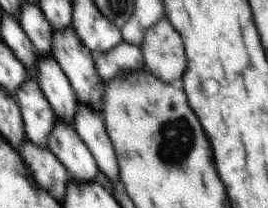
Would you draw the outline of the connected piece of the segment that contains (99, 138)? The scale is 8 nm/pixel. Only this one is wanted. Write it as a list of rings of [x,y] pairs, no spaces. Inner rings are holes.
[[[77,101],[72,125],[87,148],[91,150],[98,171],[102,172],[110,183],[117,184],[119,171],[100,110]]]

